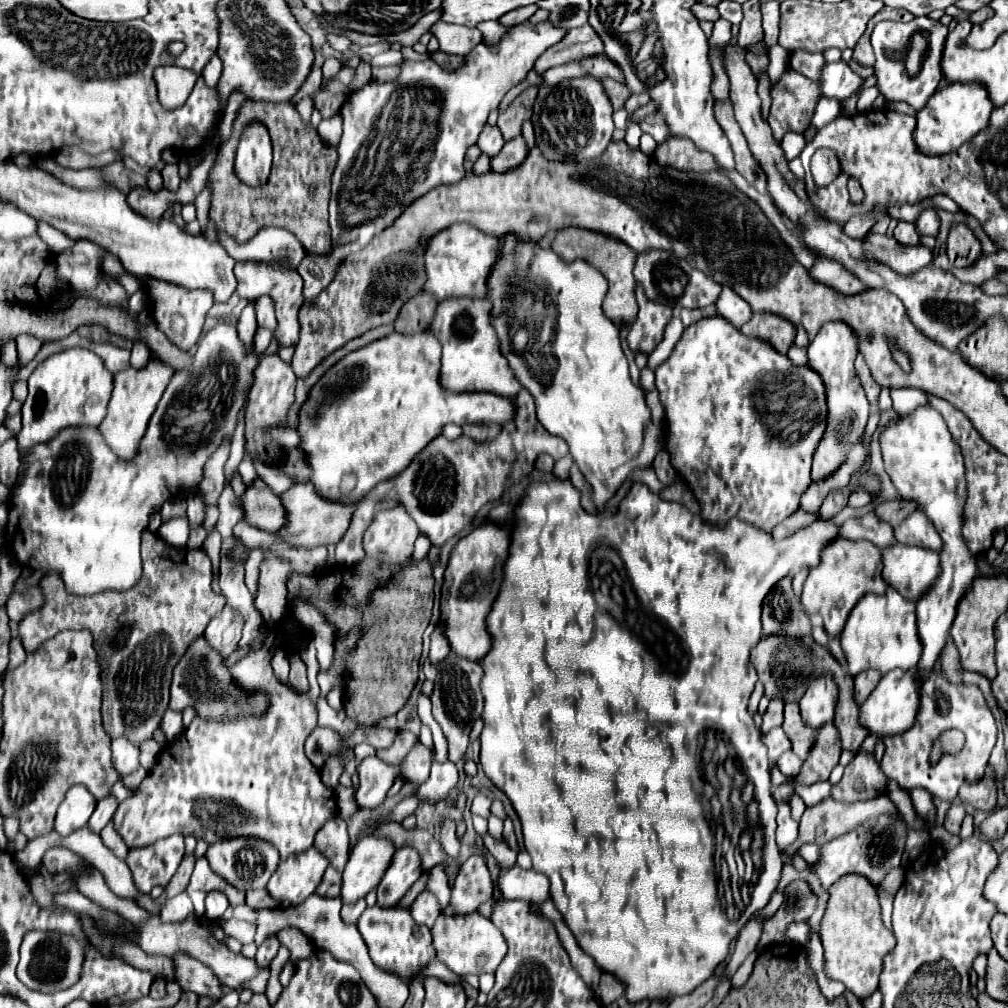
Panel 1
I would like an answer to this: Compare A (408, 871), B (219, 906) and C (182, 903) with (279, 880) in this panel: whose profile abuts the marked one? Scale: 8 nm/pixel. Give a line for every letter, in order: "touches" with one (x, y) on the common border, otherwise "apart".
A: apart
B: apart
C: apart

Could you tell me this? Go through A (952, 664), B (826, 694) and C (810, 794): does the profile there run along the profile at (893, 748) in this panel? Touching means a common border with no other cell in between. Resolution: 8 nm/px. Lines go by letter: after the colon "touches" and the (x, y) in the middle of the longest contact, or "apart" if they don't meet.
A: touches (949, 681)
B: apart
C: apart

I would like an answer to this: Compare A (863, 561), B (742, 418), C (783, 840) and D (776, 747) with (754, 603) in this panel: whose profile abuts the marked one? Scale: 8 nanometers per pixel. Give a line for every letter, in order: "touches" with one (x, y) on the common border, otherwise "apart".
A: touches (821, 552)
B: touches (733, 518)
C: touches (776, 828)
D: touches (767, 750)

